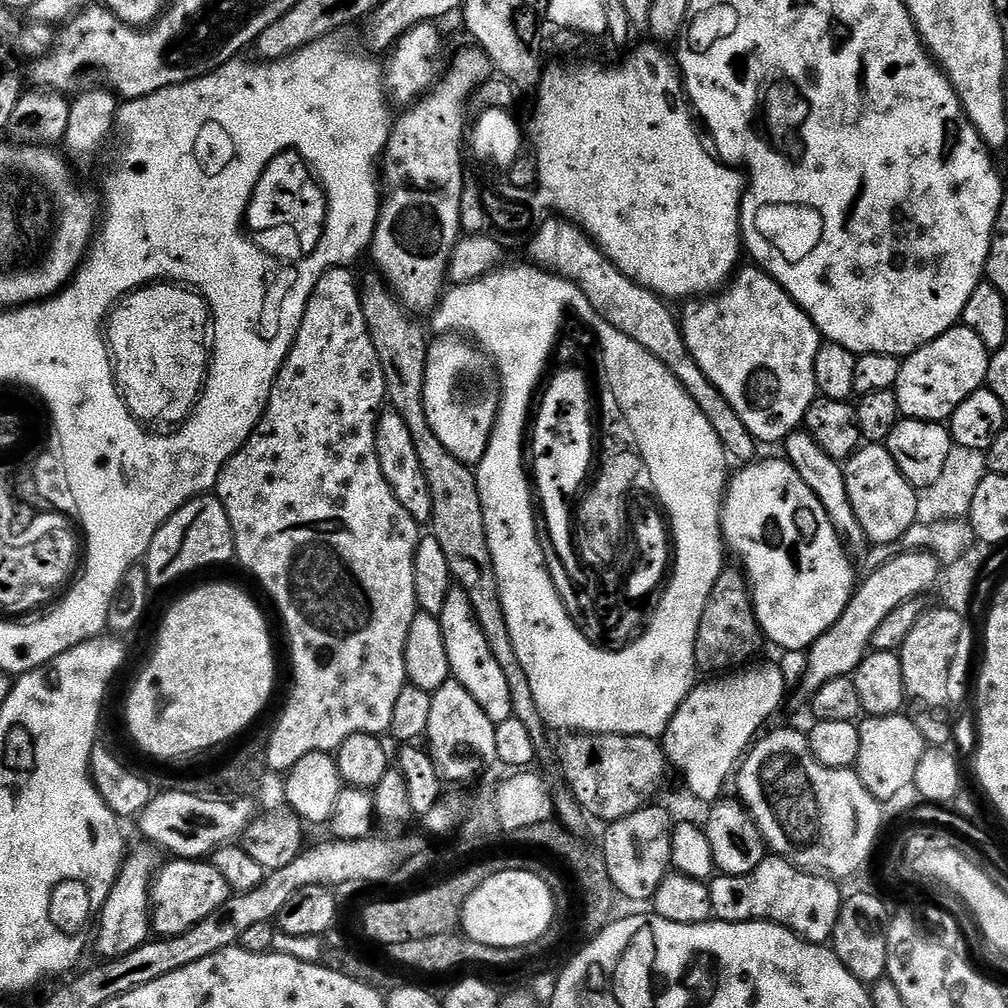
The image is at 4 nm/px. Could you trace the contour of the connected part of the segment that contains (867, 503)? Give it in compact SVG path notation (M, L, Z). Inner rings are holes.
M868 442L847 457L843 465L849 500L865 537L876 544L900 542L906 530L918 523L918 492L894 462L887 447Z

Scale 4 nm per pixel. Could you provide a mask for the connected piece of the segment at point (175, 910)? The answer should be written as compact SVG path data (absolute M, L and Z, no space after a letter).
M169 859L169 864L155 873L151 882L151 931L157 937L181 936L198 922L210 918L228 901L230 889L226 878L210 862L203 859Z

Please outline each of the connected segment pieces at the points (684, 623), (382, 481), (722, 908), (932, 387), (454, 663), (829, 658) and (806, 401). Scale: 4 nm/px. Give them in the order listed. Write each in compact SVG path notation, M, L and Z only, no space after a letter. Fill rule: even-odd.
M507 266L501 267L499 270L488 273L487 276L483 276L481 280L473 280L467 284L462 284L452 289L441 299L438 307L435 309L434 315L431 317L432 324L434 327L440 331L440 334L448 334L451 328L457 328L457 333L460 334L468 334L464 332L473 332L474 335L477 336L475 339L478 341L479 347L483 349L485 353L490 357L491 363L494 365L495 371L498 373L498 383L500 386L500 391L502 393L500 398L500 413L496 416L496 426L492 431L492 438L488 443L488 450L483 458L481 458L478 467L475 469L475 476L477 482L477 489L483 495L483 504L484 504L484 512L485 512L485 530L488 532L488 544L489 550L492 552L492 564L493 570L496 572L497 576L497 584L500 587L500 596L501 596L501 606L504 608L505 612L505 620L506 626L509 627L510 638L513 640L516 646L516 655L518 656L518 662L521 663L522 668L526 672L526 677L529 678L530 682L530 690L533 691L534 700L537 702L537 706L541 711L542 718L545 720L548 726L551 726L553 729L554 727L560 728L559 730L575 730L577 733L589 733L589 734L615 734L618 736L631 736L633 734L651 734L653 737L660 738L665 735L665 732L669 728L669 724L671 719L674 718L675 712L679 709L681 703L683 703L684 699L688 696L689 692L692 691L694 687L694 681L696 679L696 672L698 673L698 653L696 651L696 635L698 634L698 630L700 629L700 623L702 622L702 614L706 610L706 606L708 605L708 599L710 598L710 594L714 590L714 586L718 582L718 578L720 577L720 573L725 571L726 564L724 564L724 556L726 557L726 545L724 543L724 533L722 531L722 505L724 502L724 497L728 490L728 485L730 483L730 471L728 472L728 460L730 461L730 453L728 448L726 447L725 441L721 440L720 436L717 434L714 425L709 420L707 414L700 409L699 405L695 403L690 393L683 387L680 383L680 380L671 372L671 370L663 364L658 358L654 356L654 354L650 353L649 350L644 349L638 342L634 342L634 338L630 338L626 334L622 334L622 330L618 330L615 326L613 326L608 320L601 319L600 323L600 332L604 337L599 337L598 344L599 347L602 349L605 354L608 356L608 368L611 370L618 377L618 390L620 391L620 400L624 400L624 408L628 408L628 416L632 416L632 424L636 429L636 435L638 437L642 437L642 443L644 444L645 453L648 456L648 461L654 465L654 474L656 475L656 492L652 492L652 484L648 484L648 500L619 500L620 503L620 529L618 531L618 538L616 538L616 544L612 546L612 552L610 552L610 566L630 566L630 572L626 572L626 574L620 574L620 578L614 578L614 580L618 580L618 582L622 582L616 590L612 590L606 598L604 598L604 602L602 602L602 608L608 608L608 613L602 614L599 616L597 621L596 636L600 639L600 644L604 648L609 648L612 652L607 652L604 648L599 648L596 644L591 644L590 641L587 640L586 637L583 636L582 633L576 629L576 624L572 621L572 616L568 613L568 608L564 605L564 600L560 597L560 592L556 589L556 584L552 581L552 576L548 573L548 560L544 557L544 548L540 545L540 532L536 529L536 518L538 522L538 512L537 509L534 507L532 509L532 502L534 506L534 488L533 485L530 483L530 472L529 469L526 467L524 469L524 454L526 458L526 433L522 430L522 425L524 425L524 408L528 408L528 392L532 392L532 384L536 384L536 376L540 376L540 364L548 364L544 361L544 356L548 356L548 348L552 348L552 339L556 337L556 327L560 325L560 312L564 312L564 303L570 302L574 299L574 285L572 281L561 279L559 275L553 274L551 271L548 270L541 270L539 267L536 266L527 266L528 268L507 268ZM638 594L640 594L640 628L642 628L642 634L644 635L642 638L638 638L638 630L632 626L632 622L634 622L634 618L636 618L636 602L638 602Z
M347 267L330 268L326 274L322 274L322 278L318 278L318 286L314 286L312 297L308 299L308 309L304 315L304 320L300 323L300 329L296 335L296 341L292 343L292 349L289 350L288 356L284 359L284 365L280 368L280 373L276 379L276 386L272 389L270 398L268 399L268 409L265 410L264 416L260 420L260 425L252 431L252 437L242 445L238 450L238 454L234 454L230 458L230 462L226 462L226 466L222 470L222 474L218 478L214 492L219 496L224 508L227 510L228 517L231 520L232 532L236 535L236 555L235 559L240 560L240 564L249 572L250 575L256 576L256 580L272 595L272 600L276 603L276 608L280 611L280 616L284 619L284 628L288 631L288 640L292 643L292 697L288 700L288 705L284 708L284 713L280 716L280 721L276 724L276 729L272 732L272 737L266 743L266 764L269 769L272 768L280 774L287 774L302 758L306 758L306 754L314 754L315 752L335 753L342 746L342 742L346 742L346 738L350 738L352 734L365 732L366 734L374 734L380 736L387 733L392 727L392 719L394 718L394 705L398 703L398 694L402 694L404 685L409 683L408 671L406 670L406 640L410 634L410 626L414 622L418 605L416 603L416 590L414 588L414 564L416 558L416 547L420 544L422 535L421 525L406 510L406 506L402 506L402 502L398 502L398 498L392 492L392 488L386 482L386 478L382 474L382 466L380 459L376 457L376 428L380 421L380 413L385 411L386 401L388 400L387 380L384 377L382 362L379 360L378 350L375 349L374 342L371 338L371 332L367 326L367 319L363 316L363 306L360 304L361 289L358 287L357 277L354 278L346 270Z
M772 854L750 874L713 875L710 880L712 914L715 919L731 924L747 920L770 920L773 924L792 929L810 944L824 944L831 941L840 913L842 895L836 884L839 883L827 875L798 868L791 860Z
M957 326L943 332L901 363L894 389L901 417L910 420L947 421L952 411L966 402L970 394L985 387L989 363L990 350L974 330Z
M453 590L448 595L446 606L440 612L438 619L444 631L452 676L473 694L473 698L480 703L485 714L495 725L509 720L513 716L510 686L507 684L506 674L498 664L498 659L491 652L486 634L480 628L468 593L464 590Z
M905 551L874 571L857 587L842 618L812 644L808 650L808 668L800 682L809 694L815 694L836 677L855 673L871 649L874 634L898 606L917 599L939 583L942 563L930 551Z
M751 267L745 270L744 277L740 281L737 279L727 290L721 291L711 298L704 298L699 302L692 302L687 305L689 308L685 310L684 318L682 316L683 336L686 346L689 348L689 354L693 356L694 362L701 368L702 374L720 391L721 398L737 412L738 418L745 424L745 428L751 433L753 439L761 445L776 443L779 445L804 424L804 415L811 408L813 411L814 405L817 403L816 359L818 358L818 350L822 343L822 337L819 329L816 328L815 322L808 316L807 312L792 299L792 295L773 276L769 276L767 272L761 270L759 267Z

